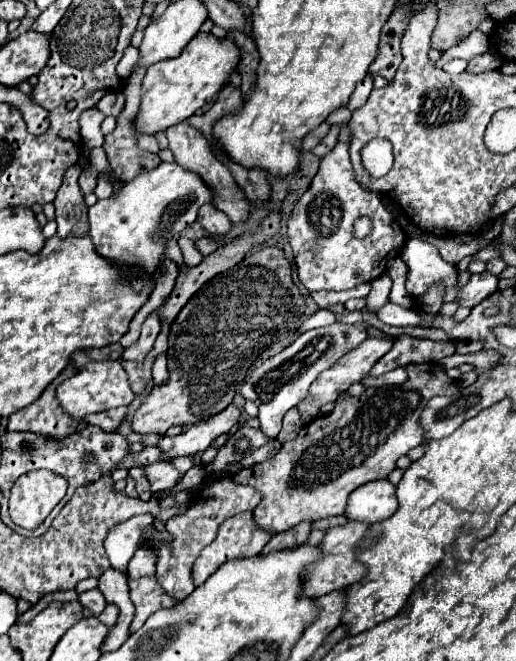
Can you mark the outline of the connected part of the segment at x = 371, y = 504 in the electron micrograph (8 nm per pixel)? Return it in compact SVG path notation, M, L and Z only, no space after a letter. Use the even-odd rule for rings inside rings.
M388 479L370 481L366 485L360 485L348 499L346 515L352 521L362 523L376 523L384 521L390 515L394 515L398 509L398 497L396 497L396 485L392 485Z

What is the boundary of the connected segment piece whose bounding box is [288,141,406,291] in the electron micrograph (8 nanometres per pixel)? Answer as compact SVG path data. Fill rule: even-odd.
M338 141L334 145L334 149L320 159L318 173L314 175L310 189L300 197L300 201L292 209L290 219L288 219L288 241L290 241L290 247L292 247L294 259L296 259L298 279L306 289L310 289L310 291L320 291L320 289L348 291L348 289L354 289L362 283L370 283L376 277L380 277L386 271L388 259L400 255L400 251L404 249L406 233L392 219L392 215L384 209L380 195L378 193L366 193L354 181L354 171L352 171L350 157L348 157L348 143ZM360 215L368 215L368 217L374 219L372 233L364 241L358 241L358 239L352 237L352 223Z

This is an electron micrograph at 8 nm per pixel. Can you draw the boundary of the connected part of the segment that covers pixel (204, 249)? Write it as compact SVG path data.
M203 237L195 241L195 246L202 254L203 257L206 257L213 253L219 246L217 241L213 241L210 237Z

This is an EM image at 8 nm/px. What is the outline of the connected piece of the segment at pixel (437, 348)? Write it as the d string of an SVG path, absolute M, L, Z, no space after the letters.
M400 335L394 341L394 347L370 369L370 375L384 375L396 367L404 367L408 363L428 363L440 361L442 357L454 355L456 347L452 341L432 341L418 339L412 335Z

